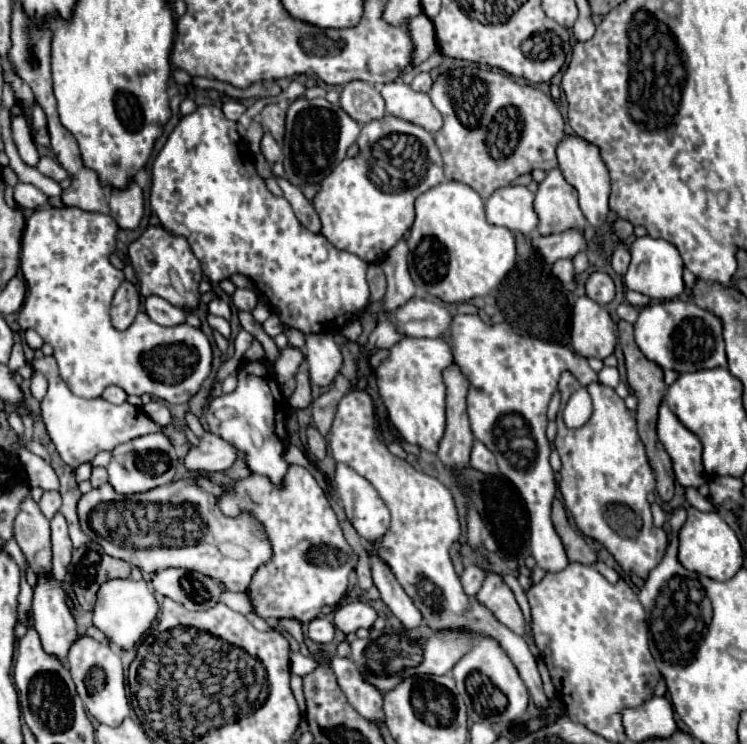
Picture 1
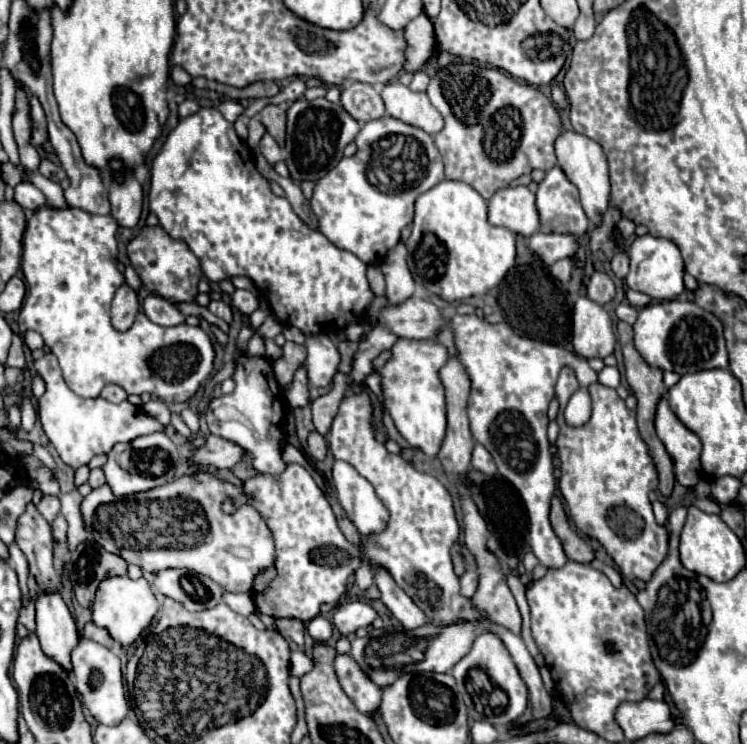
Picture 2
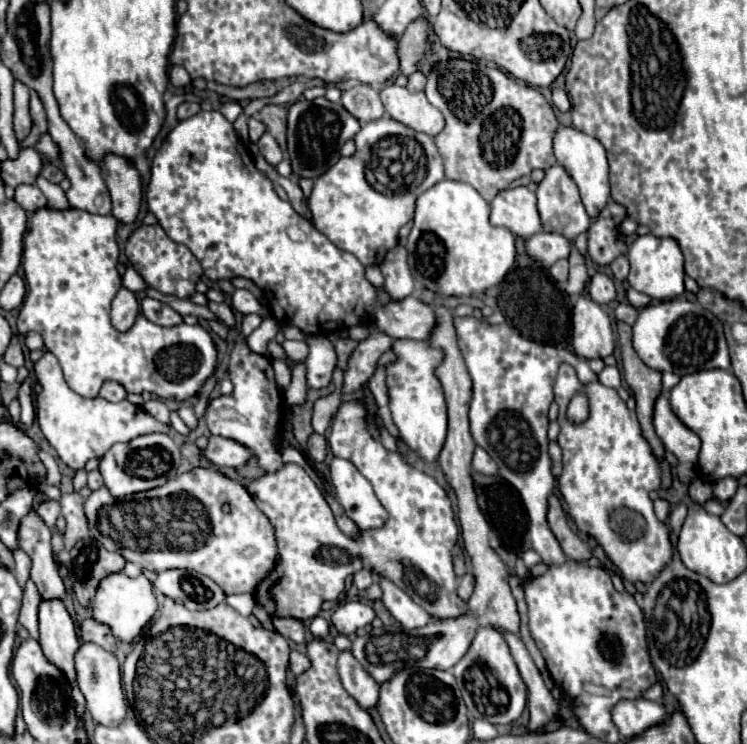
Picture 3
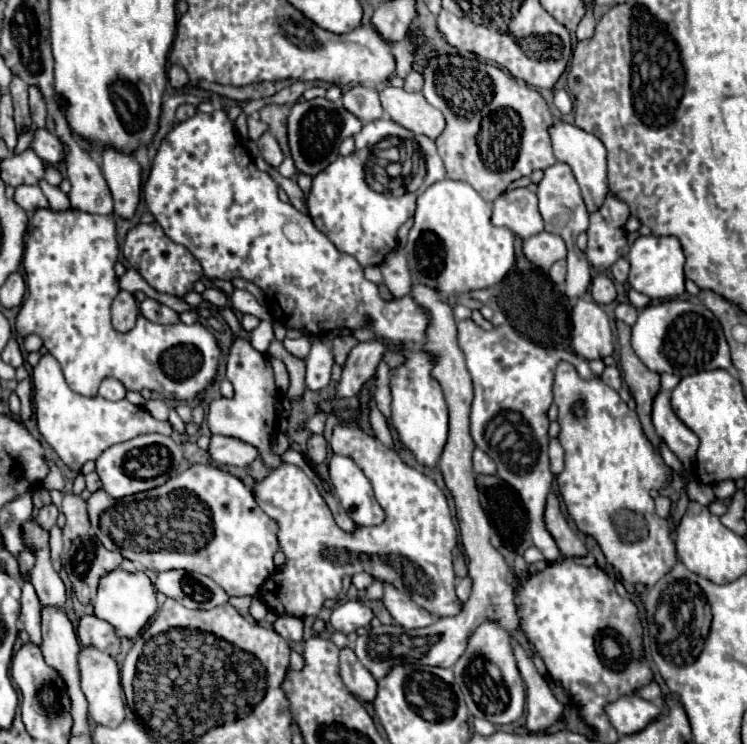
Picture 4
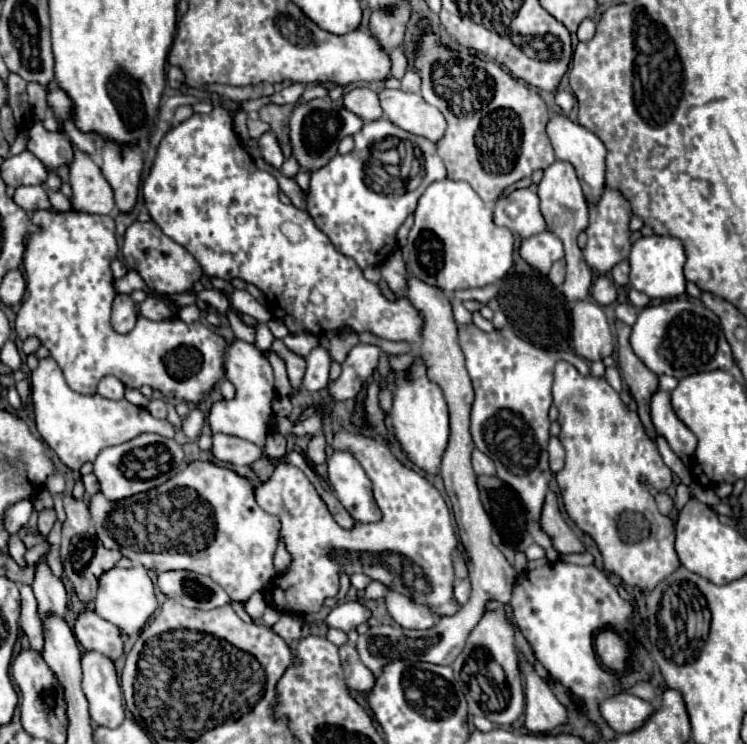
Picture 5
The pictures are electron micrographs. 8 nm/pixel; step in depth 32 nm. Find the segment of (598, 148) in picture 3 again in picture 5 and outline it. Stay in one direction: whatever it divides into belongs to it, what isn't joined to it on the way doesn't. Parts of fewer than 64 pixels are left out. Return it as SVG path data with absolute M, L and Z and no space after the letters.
M562 112L550 114L546 134L554 146L556 158L572 162L572 166L576 166L576 174L580 178L586 200L596 202L598 196L602 194L602 188L604 188L604 156L606 156L606 150L604 150L604 144L600 142L600 138L596 134L592 134L588 128L580 126L578 122L572 122Z

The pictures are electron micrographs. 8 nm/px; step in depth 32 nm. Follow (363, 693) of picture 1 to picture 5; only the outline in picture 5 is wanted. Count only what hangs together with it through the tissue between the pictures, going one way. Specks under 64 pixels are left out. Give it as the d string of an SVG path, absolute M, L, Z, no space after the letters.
M350 642L342 644L340 646L340 660L342 660L344 678L346 678L348 688L352 688L356 692L368 692L372 688L374 674L360 662L356 646Z

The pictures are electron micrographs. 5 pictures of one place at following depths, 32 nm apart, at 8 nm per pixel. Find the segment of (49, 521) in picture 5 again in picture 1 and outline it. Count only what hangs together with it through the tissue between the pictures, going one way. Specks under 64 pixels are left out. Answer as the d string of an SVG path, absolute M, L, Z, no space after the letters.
M44 492L42 500L40 500L40 510L48 520L52 520L54 514L60 510L60 494L58 492Z

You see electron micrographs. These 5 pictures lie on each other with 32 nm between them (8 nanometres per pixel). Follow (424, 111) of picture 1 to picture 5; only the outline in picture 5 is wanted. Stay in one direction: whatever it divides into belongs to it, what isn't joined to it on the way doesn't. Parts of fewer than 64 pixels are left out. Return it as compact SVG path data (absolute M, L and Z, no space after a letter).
M382 90L380 106L384 110L384 116L392 124L410 134L424 136L434 144L442 140L446 132L446 120L442 112L424 102L420 94L408 94L402 90Z

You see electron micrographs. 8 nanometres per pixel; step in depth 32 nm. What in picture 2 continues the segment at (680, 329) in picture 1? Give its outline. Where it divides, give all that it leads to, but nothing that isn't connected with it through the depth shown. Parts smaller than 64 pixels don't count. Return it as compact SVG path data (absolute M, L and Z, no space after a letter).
M666 300L644 306L634 324L634 346L650 366L680 376L708 368L728 368L722 322L712 312L688 300Z

